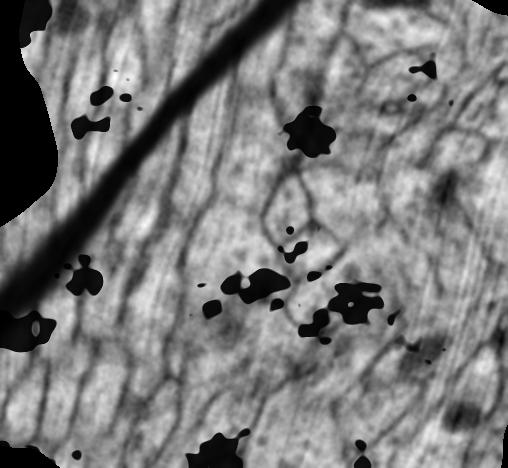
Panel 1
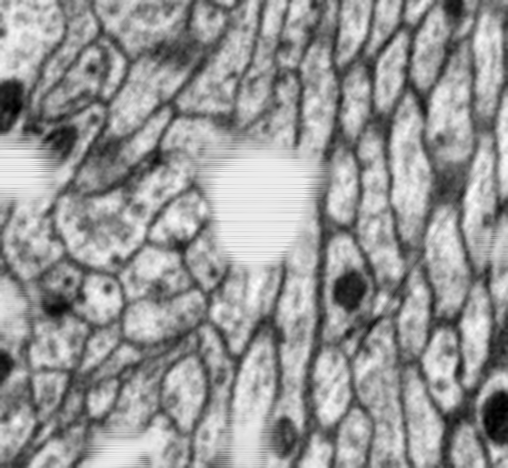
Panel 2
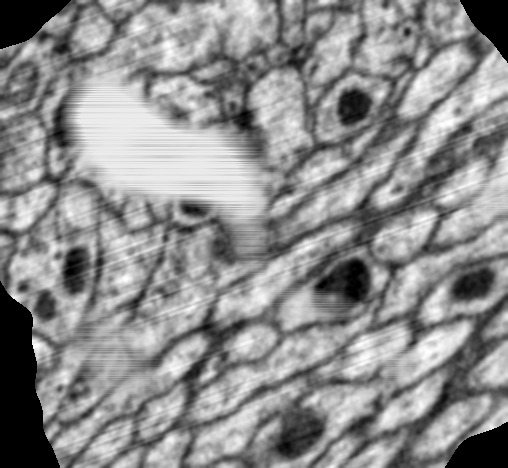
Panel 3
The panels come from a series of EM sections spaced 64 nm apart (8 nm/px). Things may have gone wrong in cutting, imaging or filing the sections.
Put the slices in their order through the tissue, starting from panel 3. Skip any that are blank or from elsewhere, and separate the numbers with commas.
3, 2, 1

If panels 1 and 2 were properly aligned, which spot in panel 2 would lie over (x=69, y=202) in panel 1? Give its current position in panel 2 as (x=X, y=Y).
(x=477, y=245)

